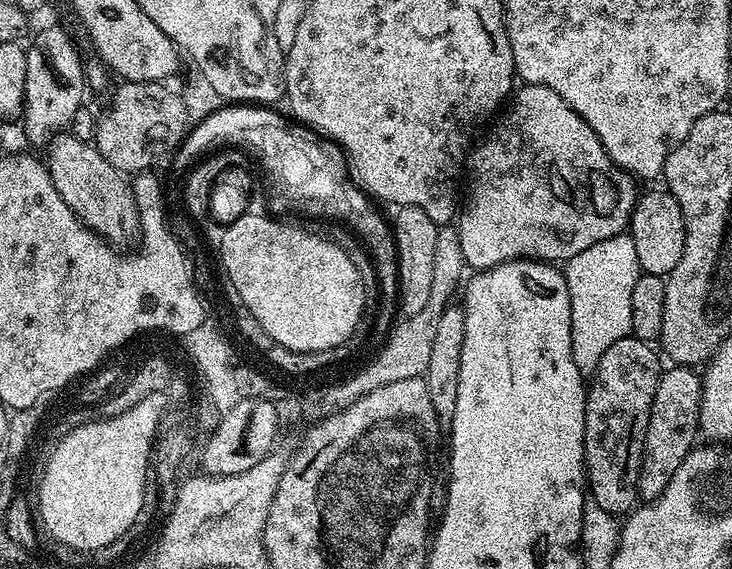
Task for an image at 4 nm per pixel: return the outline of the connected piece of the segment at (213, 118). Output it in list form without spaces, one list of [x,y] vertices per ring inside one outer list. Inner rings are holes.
[[[223,106],[195,125],[200,132],[193,127],[185,135],[183,144],[174,153],[174,161],[176,160],[178,167],[187,169],[193,163],[192,156],[204,154],[204,144],[212,144],[212,140],[244,140],[244,144],[252,144],[256,153],[260,152],[260,156],[264,156],[263,164],[268,164],[268,168],[272,168],[272,172],[276,172],[276,176],[280,176],[280,180],[284,180],[284,184],[288,184],[292,192],[300,192],[300,196],[316,196],[316,200],[328,200],[328,204],[332,204],[332,212],[336,212],[332,220],[339,222],[359,238],[372,257],[372,264],[376,268],[376,282],[380,286],[379,303],[395,309],[400,279],[396,265],[396,239],[389,217],[383,216],[375,208],[377,205],[356,187],[345,161],[339,155],[336,157],[327,143],[314,138],[313,133],[303,124],[272,111],[276,110],[268,106]]]

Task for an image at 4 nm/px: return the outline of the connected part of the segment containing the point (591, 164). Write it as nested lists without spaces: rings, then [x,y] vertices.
[[[527,84],[519,87],[511,97],[505,110],[495,121],[496,128],[488,132],[488,137],[477,143],[470,152],[470,167],[466,176],[472,179],[472,197],[468,200],[468,209],[459,213],[454,227],[458,234],[458,242],[462,244],[462,258],[465,265],[472,270],[483,270],[504,264],[508,260],[543,260],[545,262],[567,262],[574,254],[582,254],[582,250],[594,246],[594,242],[606,242],[606,238],[621,235],[629,227],[632,218],[632,207],[638,199],[637,181],[631,172],[623,172],[606,154],[602,142],[598,142],[598,134],[590,130],[589,124],[571,106],[550,87]]]

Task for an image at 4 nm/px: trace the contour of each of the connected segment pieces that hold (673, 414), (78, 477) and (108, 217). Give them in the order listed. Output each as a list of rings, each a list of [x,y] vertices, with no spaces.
[[[672,366],[669,369],[669,372],[668,369],[661,371],[660,381],[654,390],[654,402],[650,406],[650,422],[646,426],[642,466],[638,478],[638,490],[645,501],[656,499],[662,494],[662,490],[666,490],[666,486],[670,486],[670,478],[674,478],[678,466],[692,453],[697,443],[696,436],[698,437],[700,432],[701,373],[692,366]]]
[[[144,400],[144,405],[129,416],[118,414],[104,420],[89,419],[68,433],[64,445],[56,453],[56,460],[52,460],[52,465],[48,467],[48,480],[42,478],[38,481],[40,520],[45,530],[56,539],[57,545],[64,545],[76,552],[105,548],[134,525],[134,518],[138,518],[142,512],[140,503],[145,499],[142,494],[144,456],[150,446],[152,412],[156,408],[154,402],[156,400]]]
[[[68,130],[57,132],[47,145],[46,151],[48,173],[54,182],[54,190],[58,190],[62,202],[66,202],[70,210],[74,210],[76,217],[117,249],[124,250],[135,245],[141,237],[140,211],[136,205],[136,195],[133,194],[132,185],[126,179],[125,173],[110,166],[110,162],[102,158],[95,143],[74,138]]]

